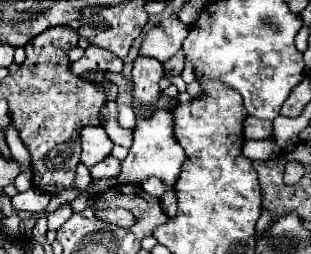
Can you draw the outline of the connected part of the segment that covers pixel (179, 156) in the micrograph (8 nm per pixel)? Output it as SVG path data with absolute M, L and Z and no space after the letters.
M155 108L151 116L137 116L137 128L133 132L133 144L129 148L127 158L121 162L121 174L117 182L121 184L141 184L149 176L161 178L165 184L173 186L179 178L181 166L185 164L187 156L183 148L179 148L175 134L173 134L173 114L161 108Z

